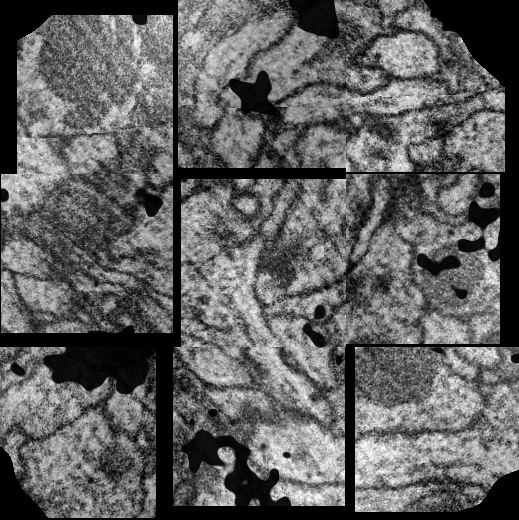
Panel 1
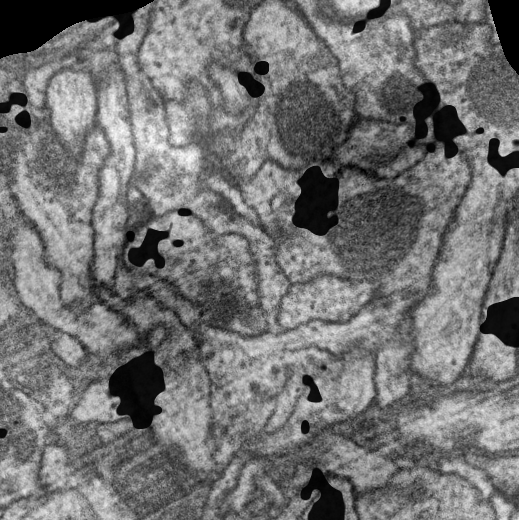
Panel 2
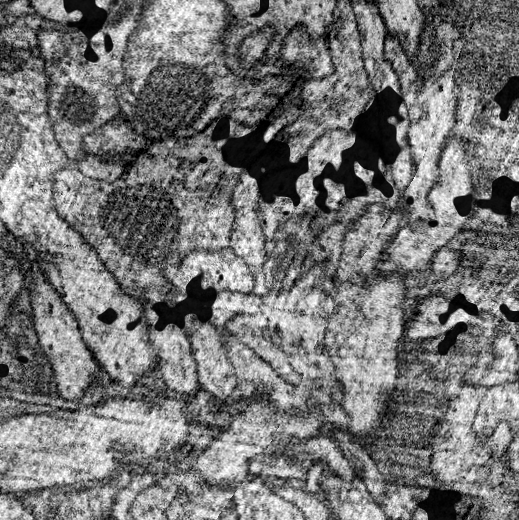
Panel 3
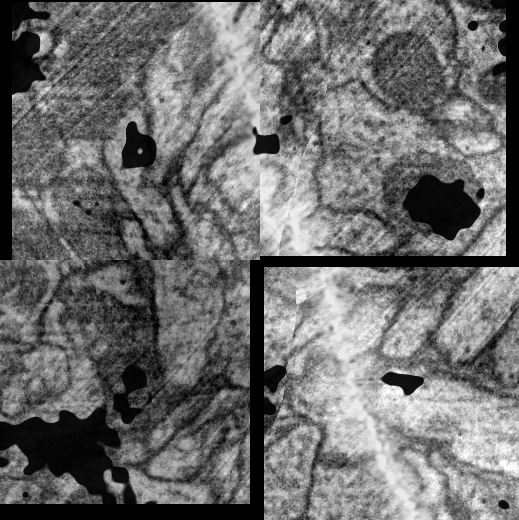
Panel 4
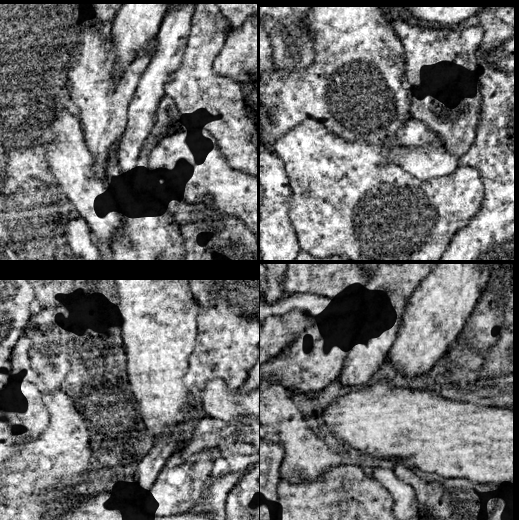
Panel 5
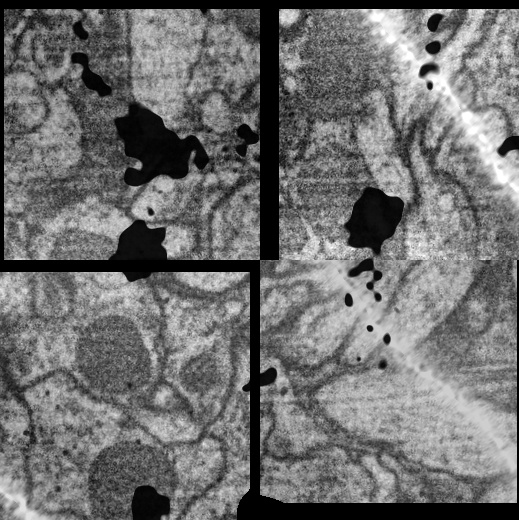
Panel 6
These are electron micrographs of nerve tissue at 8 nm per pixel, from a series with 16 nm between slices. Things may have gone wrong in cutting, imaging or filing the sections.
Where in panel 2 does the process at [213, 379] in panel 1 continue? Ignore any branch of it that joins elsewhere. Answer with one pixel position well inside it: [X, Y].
[330, 401]

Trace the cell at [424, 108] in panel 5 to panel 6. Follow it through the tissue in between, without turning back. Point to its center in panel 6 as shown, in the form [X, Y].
[199, 334]

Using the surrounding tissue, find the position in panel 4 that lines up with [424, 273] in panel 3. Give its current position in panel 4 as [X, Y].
[152, 252]

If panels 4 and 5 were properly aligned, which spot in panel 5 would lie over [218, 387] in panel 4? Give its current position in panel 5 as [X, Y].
[198, 419]

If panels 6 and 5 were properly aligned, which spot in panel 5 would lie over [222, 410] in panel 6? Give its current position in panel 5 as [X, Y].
[475, 138]

